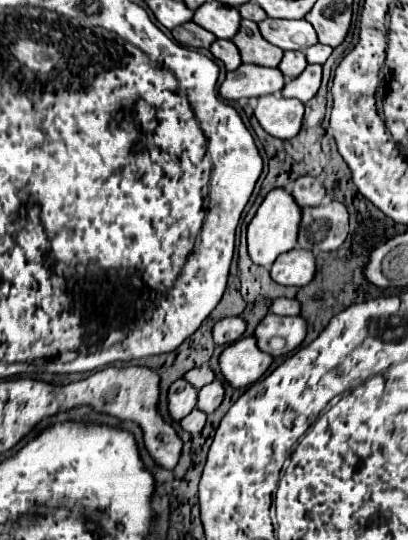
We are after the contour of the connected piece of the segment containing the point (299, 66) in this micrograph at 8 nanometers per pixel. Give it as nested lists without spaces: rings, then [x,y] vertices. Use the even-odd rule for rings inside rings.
[[[286,51],[282,61],[280,61],[280,65],[278,65],[278,69],[286,77],[286,81],[290,81],[290,79],[298,77],[306,69],[306,65],[308,63],[306,63],[304,53],[300,53],[300,51]]]

